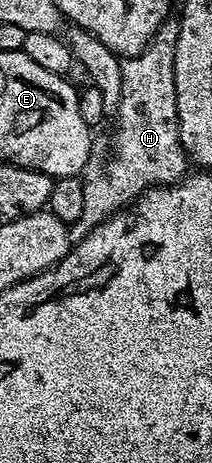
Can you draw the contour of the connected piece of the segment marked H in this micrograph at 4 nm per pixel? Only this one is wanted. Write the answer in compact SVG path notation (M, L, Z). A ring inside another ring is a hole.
M169 17L140 54L122 59L121 100L117 111L119 143L115 146L115 159L108 164L107 170L98 160L88 165L83 184L85 204L79 219L67 228L72 244L85 240L93 228L132 205L152 186L172 186L188 173L189 155L179 142L177 120L175 49L178 35L179 18Z

